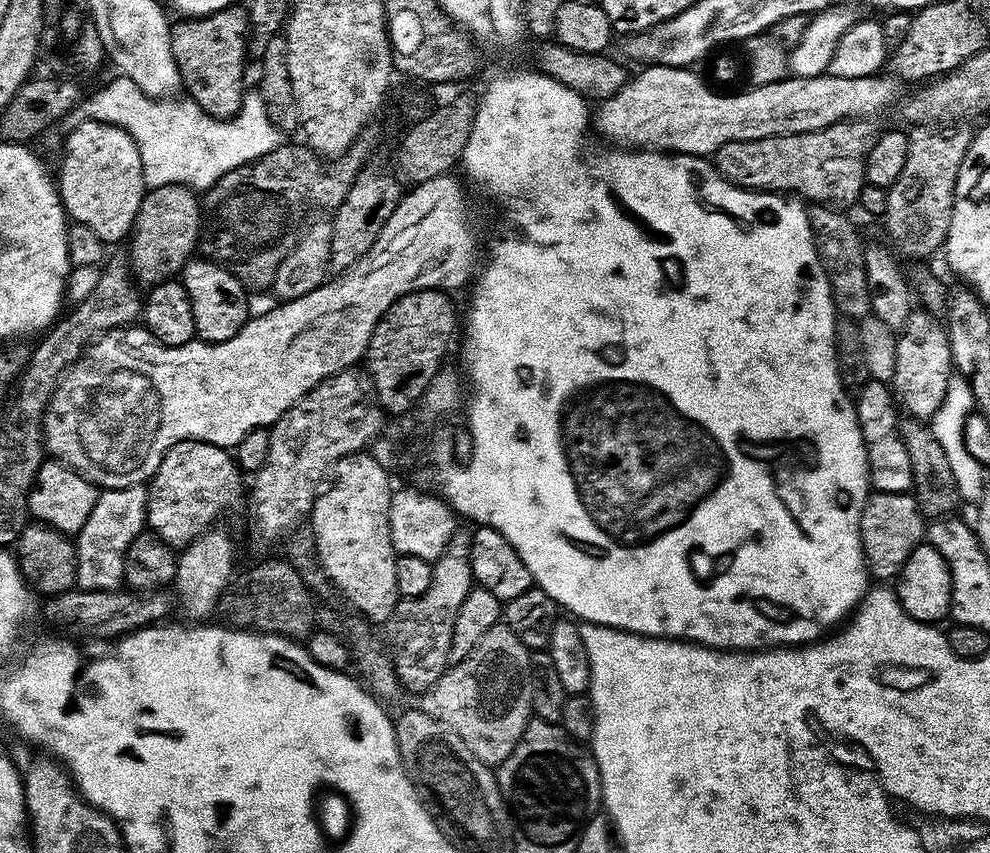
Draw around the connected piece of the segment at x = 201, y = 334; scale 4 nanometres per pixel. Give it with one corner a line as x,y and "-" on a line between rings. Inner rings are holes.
192,258
184,266
182,283
194,310
196,335
203,343
217,344
234,338
234,334
238,334
238,330
242,330
242,326
250,318
249,289
223,263
215,264
212,260

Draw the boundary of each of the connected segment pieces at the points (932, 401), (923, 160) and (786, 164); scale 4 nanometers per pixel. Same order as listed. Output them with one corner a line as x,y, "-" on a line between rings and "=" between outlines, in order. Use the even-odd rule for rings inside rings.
928,310
912,312
908,316
908,321
904,324
904,333
901,331
896,337
896,362
894,364
894,374
890,381
893,397
901,409
907,415
913,416
915,420
931,421
932,415
942,406
946,398
948,383
952,381
954,369
952,367
952,355
950,354
950,342
948,341
947,327
=
917,124
908,132
908,149
906,150
906,166
902,166
902,174
898,174
898,178
886,189
888,197
886,198
886,214
882,218
882,224
888,231
888,236
893,240
891,243
895,245
897,249
901,248
908,256
932,256
937,251
938,253
943,249
944,242
948,238
948,231
950,230
950,218
952,217
952,207
956,201
956,183
958,182
958,170
962,166
962,158
966,158
966,150
972,145
972,138
974,135
973,129
968,128
950,128
954,126
948,126
943,132
943,127
933,126
931,124
=
853,118
839,120
822,130
799,132
793,136
771,136
757,140
726,142
726,146
715,152
714,163
722,176
740,188
750,188
754,192
791,194
793,197
803,198
814,204
826,204
848,210
851,204
855,205
859,201
860,192
866,183
864,171
868,165
868,149
874,146
878,135
878,128
872,123
873,121
868,118

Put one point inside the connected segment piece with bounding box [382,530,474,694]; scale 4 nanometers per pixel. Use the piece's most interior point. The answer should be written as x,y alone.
419,630

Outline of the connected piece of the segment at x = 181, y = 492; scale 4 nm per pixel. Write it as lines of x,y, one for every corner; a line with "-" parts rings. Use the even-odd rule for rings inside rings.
183,440
162,458
162,466
152,476
148,484
148,523
149,529
162,537
173,548
183,548
190,541
196,540
207,531
218,516
228,511
232,503
240,496
242,473
236,466
233,453
226,448
219,448
201,440

